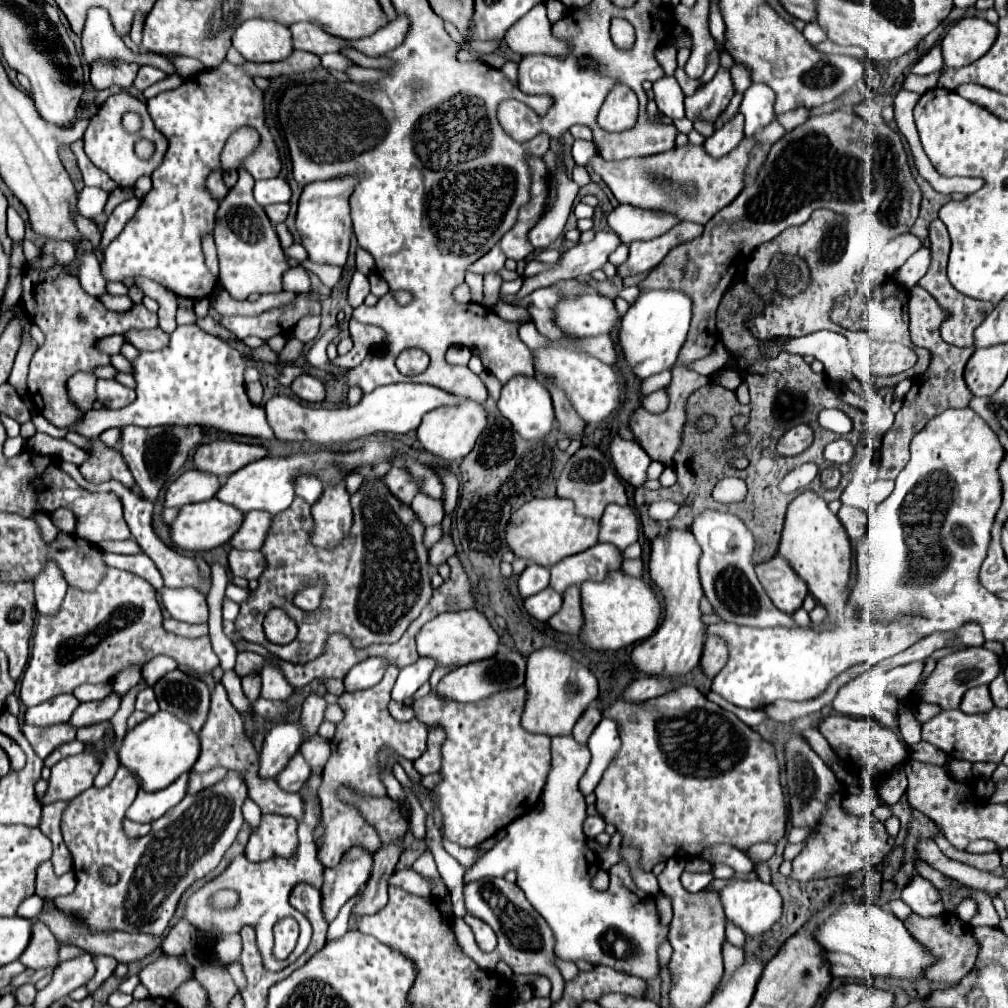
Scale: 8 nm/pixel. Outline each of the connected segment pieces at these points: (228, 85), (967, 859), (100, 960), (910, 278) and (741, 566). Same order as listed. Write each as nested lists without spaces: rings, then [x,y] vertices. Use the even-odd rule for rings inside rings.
[[[293,50],[287,60],[269,64],[245,62],[235,66],[225,60],[219,68],[201,70],[185,78],[179,88],[147,100],[151,120],[155,128],[167,136],[169,150],[163,164],[153,172],[153,188],[141,200],[139,210],[125,224],[121,234],[105,248],[105,262],[101,266],[105,280],[121,282],[125,276],[147,276],[177,296],[193,300],[211,296],[215,290],[215,278],[205,266],[201,240],[203,236],[213,234],[217,202],[209,194],[205,182],[211,172],[221,168],[219,156],[229,134],[245,124],[261,134],[261,146],[243,164],[255,180],[275,178],[281,172],[279,150],[265,124],[263,92],[255,86],[253,76],[293,76],[317,68],[319,64],[321,62],[315,54],[303,50]]]
[[[941,832],[937,834],[937,840],[935,840],[935,842],[937,842],[937,846],[939,846],[949,858],[959,860],[959,862],[965,862],[965,864],[971,864],[971,866],[975,866],[975,868],[979,868],[979,870],[995,872],[995,870],[1001,866],[1001,856],[999,856],[997,852],[991,852],[991,854],[967,854],[967,852],[963,852],[963,850],[953,848]]]
[[[95,956],[95,976],[85,984],[85,988],[87,988],[87,992],[89,992],[89,996],[93,996],[93,992],[113,974],[113,970],[115,970],[115,966],[117,966],[117,960],[111,956]]]
[[[927,246],[919,248],[899,270],[897,270],[897,282],[905,288],[913,288],[927,272],[931,264],[931,252]]]
[[[705,510],[695,518],[691,532],[695,534],[695,540],[703,552],[699,558],[699,578],[703,582],[703,592],[721,620],[739,626],[751,626],[751,628],[795,626],[789,614],[777,610],[771,604],[769,596],[763,592],[763,586],[757,580],[755,566],[751,562],[755,540],[749,528],[743,524],[743,520],[727,512]]]

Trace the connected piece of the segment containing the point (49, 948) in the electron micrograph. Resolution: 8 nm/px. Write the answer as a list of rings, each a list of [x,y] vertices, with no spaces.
[[[39,920],[33,922],[33,932],[31,932],[31,944],[25,948],[23,956],[19,958],[27,968],[55,968],[57,964],[57,940],[53,932],[45,926],[39,924]]]

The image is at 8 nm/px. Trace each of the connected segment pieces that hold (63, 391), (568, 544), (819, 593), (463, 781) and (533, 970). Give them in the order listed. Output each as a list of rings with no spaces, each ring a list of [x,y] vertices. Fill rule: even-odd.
[[[43,244],[39,248],[39,256],[33,258],[23,274],[23,294],[21,302],[31,322],[39,326],[45,334],[45,344],[37,348],[33,360],[29,364],[29,396],[35,404],[35,410],[43,414],[57,428],[75,426],[85,412],[79,410],[67,394],[67,380],[77,372],[93,372],[97,366],[111,364],[111,356],[101,352],[95,344],[111,334],[125,334],[131,328],[155,328],[157,314],[149,312],[143,304],[133,304],[127,312],[107,310],[99,300],[87,296],[77,280],[77,276],[69,274],[65,268],[73,260],[75,248],[71,244]],[[47,254],[55,258],[55,264],[47,270],[39,270],[39,258]]]
[[[535,498],[511,514],[511,520],[507,522],[505,540],[509,550],[517,558],[525,558],[527,562],[539,564],[543,568],[551,568],[561,558],[579,554],[595,546],[597,534],[599,534],[599,524],[575,514],[575,506],[571,500]]]
[[[801,492],[787,508],[785,526],[781,532],[781,542],[777,548],[777,556],[787,560],[787,564],[799,574],[803,582],[807,582],[809,592],[829,608],[835,604],[847,588],[849,572],[851,572],[851,544],[849,536],[839,522],[839,518],[827,508],[827,502],[819,498],[815,492]]]
[[[513,688],[511,692],[499,692],[499,696],[489,696],[487,700],[479,700],[477,704],[479,706],[473,706],[473,704],[455,704],[453,700],[443,700],[443,696],[435,696],[435,692],[431,690],[427,696],[419,698],[413,702],[413,708],[415,708],[415,714],[417,718],[427,724],[429,728],[431,726],[443,726],[445,732],[447,732],[447,740],[443,744],[443,766],[441,766],[441,772],[443,772],[443,782],[433,790],[439,798],[439,808],[443,812],[443,824],[445,824],[445,836],[451,840],[451,842],[457,842],[459,846],[477,846],[481,844],[483,840],[495,836],[503,826],[511,824],[519,814],[527,814],[533,810],[535,802],[541,798],[541,792],[543,792],[543,786],[545,786],[545,780],[547,780],[547,772],[549,772],[549,766],[551,766],[551,752],[549,752],[549,746],[551,746],[551,738],[547,736],[537,736],[537,734],[529,734],[527,730],[521,728],[521,712],[523,712],[523,704],[525,704],[525,698],[527,698],[527,690],[525,688]]]
[[[481,878],[463,888],[465,908],[471,916],[485,920],[497,934],[495,954],[503,960],[513,974],[547,974],[553,984],[553,996],[563,994],[563,978],[557,966],[553,964],[553,932],[549,924],[531,908],[523,890],[517,884],[511,884],[503,878]]]

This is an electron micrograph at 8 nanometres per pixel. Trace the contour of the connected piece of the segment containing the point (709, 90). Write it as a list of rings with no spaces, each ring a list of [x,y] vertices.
[[[719,68],[709,84],[699,88],[693,96],[685,98],[685,114],[689,120],[697,120],[697,118],[715,120],[727,108],[733,94],[735,88],[729,70]]]

